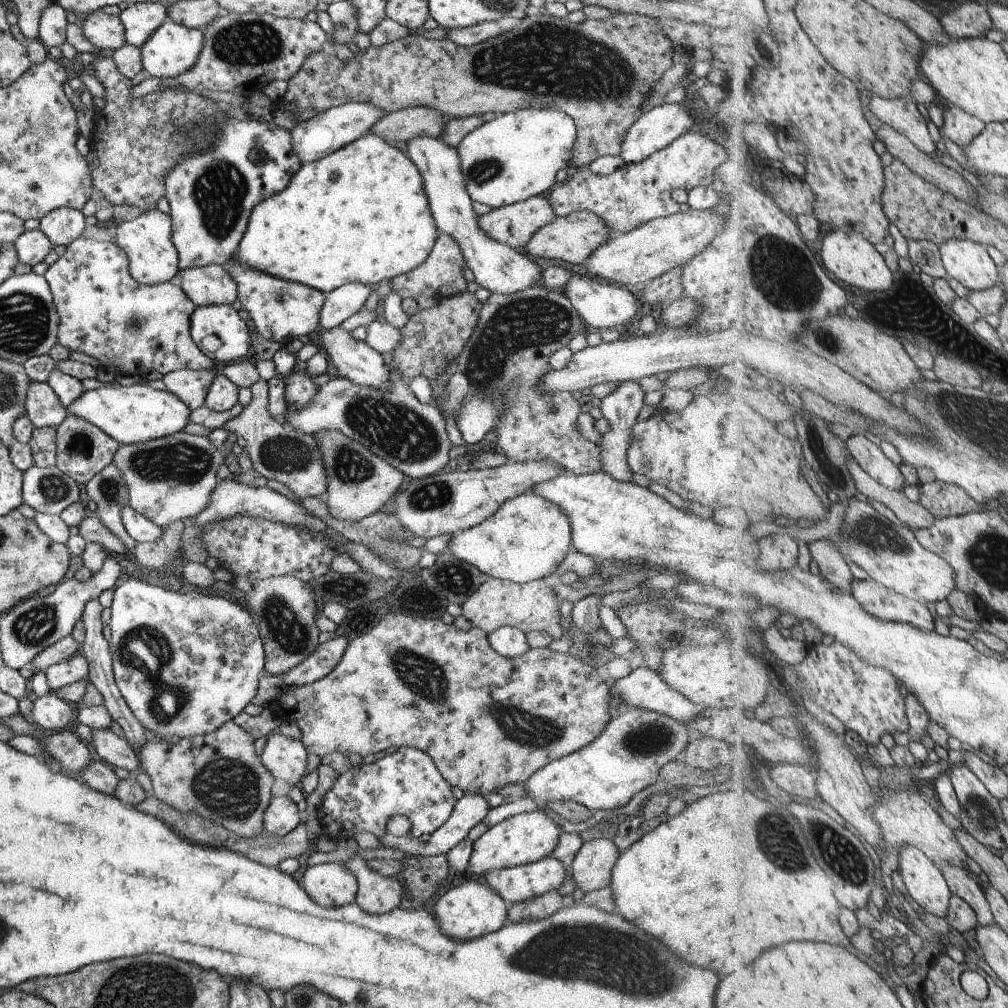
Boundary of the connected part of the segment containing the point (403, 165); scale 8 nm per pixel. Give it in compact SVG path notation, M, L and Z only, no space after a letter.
M369 132L320 159L303 163L285 190L258 202L233 259L323 294L347 283L376 287L413 270L428 257L439 233L433 217L417 167L399 149Z

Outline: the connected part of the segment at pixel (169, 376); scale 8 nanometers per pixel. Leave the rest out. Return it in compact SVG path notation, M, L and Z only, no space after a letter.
M177 369L165 373L161 380L167 391L177 395L190 410L193 410L204 404L213 377L214 371L211 369Z

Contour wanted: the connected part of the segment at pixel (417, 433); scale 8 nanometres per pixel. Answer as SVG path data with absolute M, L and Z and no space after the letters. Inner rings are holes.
M389 352L381 356L388 369L386 389L354 385L348 378L333 373L306 407L283 413L283 424L310 435L320 431L338 431L396 468L406 480L441 472L447 468L447 453L453 446L445 431L444 416L435 405L417 400L400 370L389 359Z

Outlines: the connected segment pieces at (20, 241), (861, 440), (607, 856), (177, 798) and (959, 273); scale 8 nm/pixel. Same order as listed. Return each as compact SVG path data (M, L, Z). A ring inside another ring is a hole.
M32 229L23 231L14 241L18 262L33 266L41 262L45 255L53 248L51 241L41 232L41 230Z
M860 432L853 435L845 443L848 452L857 459L863 470L877 482L894 491L901 491L901 488L905 487L905 477L900 466L883 452L880 445L871 442L867 436L861 435Z
M593 839L584 842L570 863L570 873L575 886L584 893L608 886L611 868L618 857L611 839Z
M233 721L224 722L213 732L179 739L175 744L163 738L151 738L138 749L140 768L151 781L152 793L159 802L180 813L196 814L214 825L223 827L238 837L253 838L265 832L263 813L271 800L272 776L261 764L260 756L253 751L253 741L247 732Z
M951 239L940 249L948 274L969 290L989 290L1002 282L985 245L969 239Z

